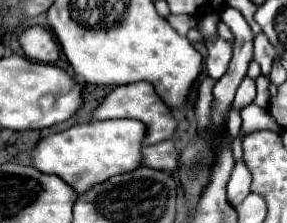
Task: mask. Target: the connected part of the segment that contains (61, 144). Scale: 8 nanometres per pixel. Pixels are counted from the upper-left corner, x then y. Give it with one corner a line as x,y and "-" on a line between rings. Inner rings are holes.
135,119
89,121
73,125
67,131
53,133
37,143
33,149
33,165
43,173
53,173
65,183
73,185
79,195
87,193
93,185
107,181
113,175
129,173
141,165
141,149
147,127

